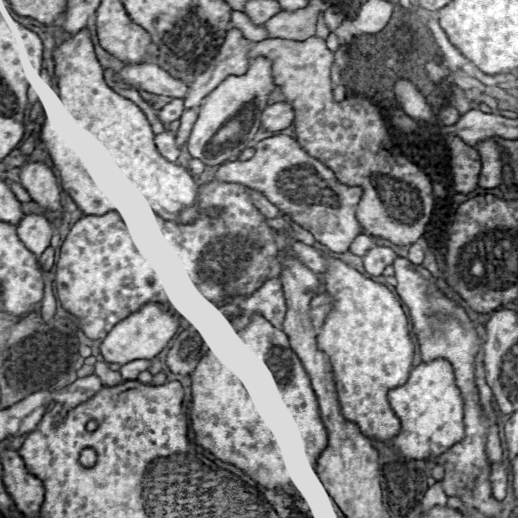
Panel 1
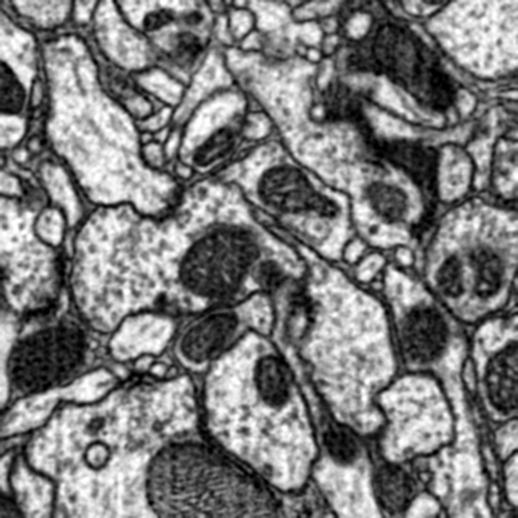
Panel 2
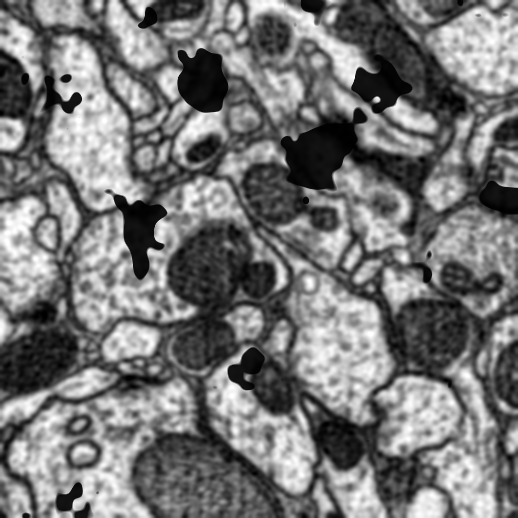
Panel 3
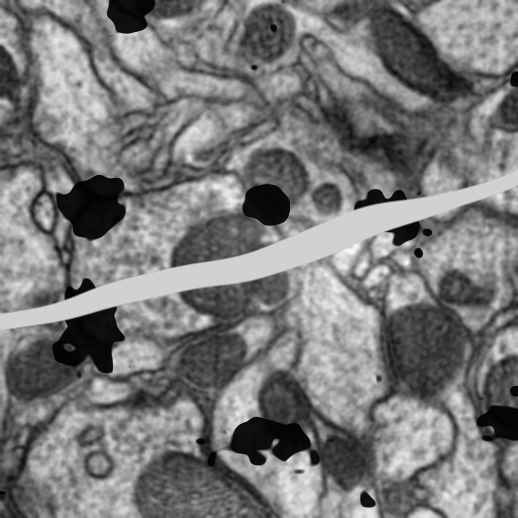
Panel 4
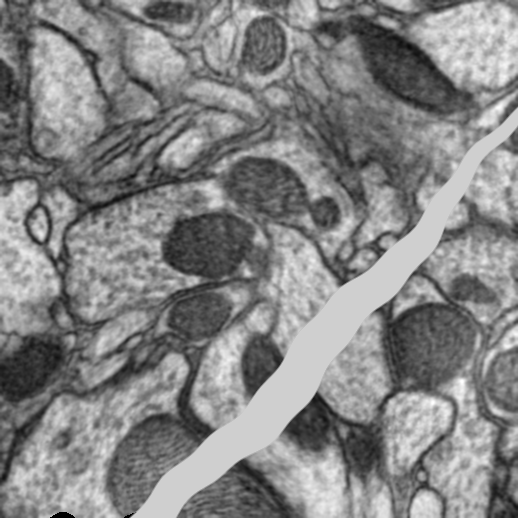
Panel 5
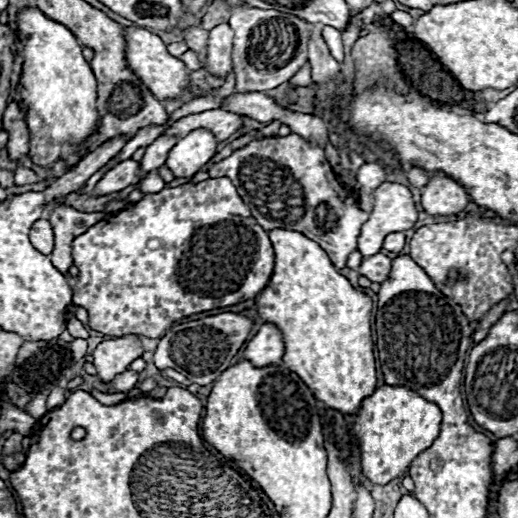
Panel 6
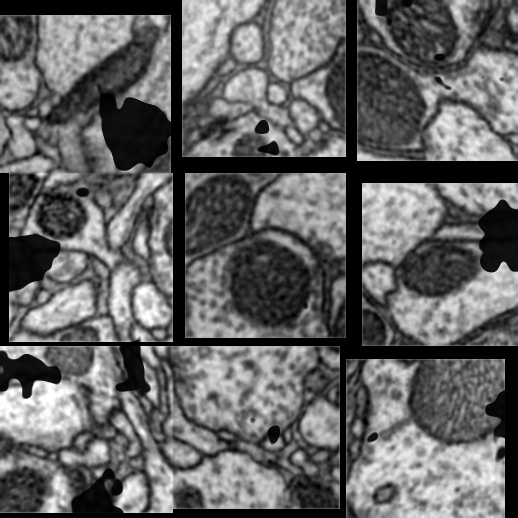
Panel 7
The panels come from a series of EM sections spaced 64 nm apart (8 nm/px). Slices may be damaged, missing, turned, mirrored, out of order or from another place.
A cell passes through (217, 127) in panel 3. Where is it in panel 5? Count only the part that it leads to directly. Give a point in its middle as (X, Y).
(192, 145)

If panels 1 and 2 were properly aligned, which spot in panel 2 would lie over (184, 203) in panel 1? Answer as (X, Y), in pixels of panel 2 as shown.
(175, 209)

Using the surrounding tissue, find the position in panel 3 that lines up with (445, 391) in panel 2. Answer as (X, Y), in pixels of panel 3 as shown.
(456, 384)

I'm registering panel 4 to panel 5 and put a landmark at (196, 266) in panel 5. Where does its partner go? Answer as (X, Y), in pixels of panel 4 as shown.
(209, 301)

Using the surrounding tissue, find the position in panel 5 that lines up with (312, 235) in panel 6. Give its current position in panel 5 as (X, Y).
(311, 231)

